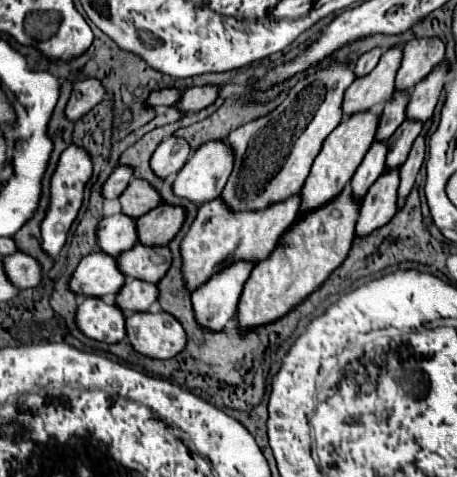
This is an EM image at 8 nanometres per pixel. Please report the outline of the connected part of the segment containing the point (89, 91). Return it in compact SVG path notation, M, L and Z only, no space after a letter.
M83 80L73 86L71 98L65 106L65 116L69 120L77 120L87 114L95 104L99 104L105 96L105 88L99 80Z

